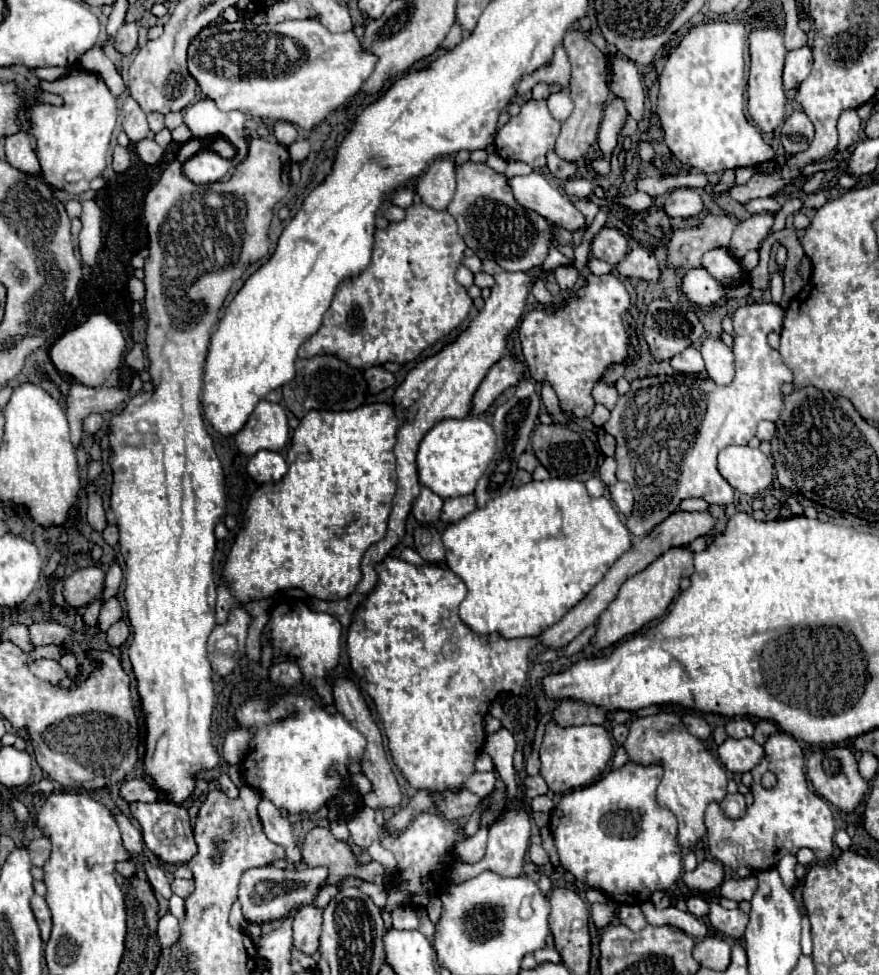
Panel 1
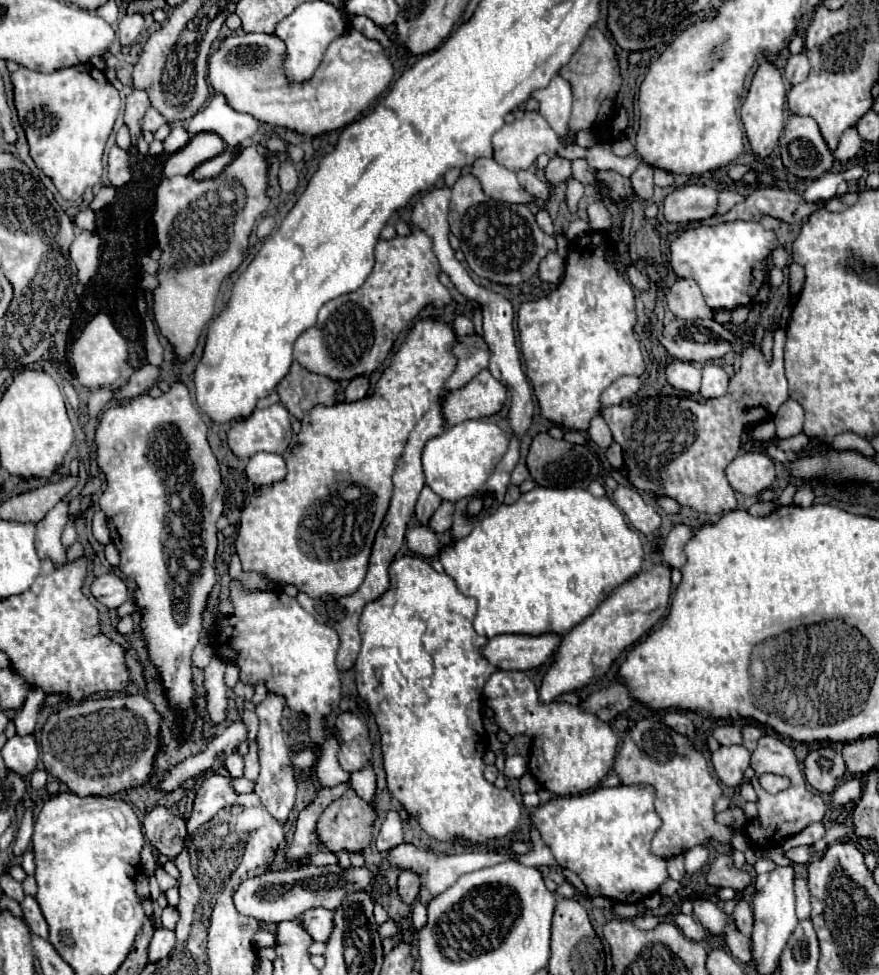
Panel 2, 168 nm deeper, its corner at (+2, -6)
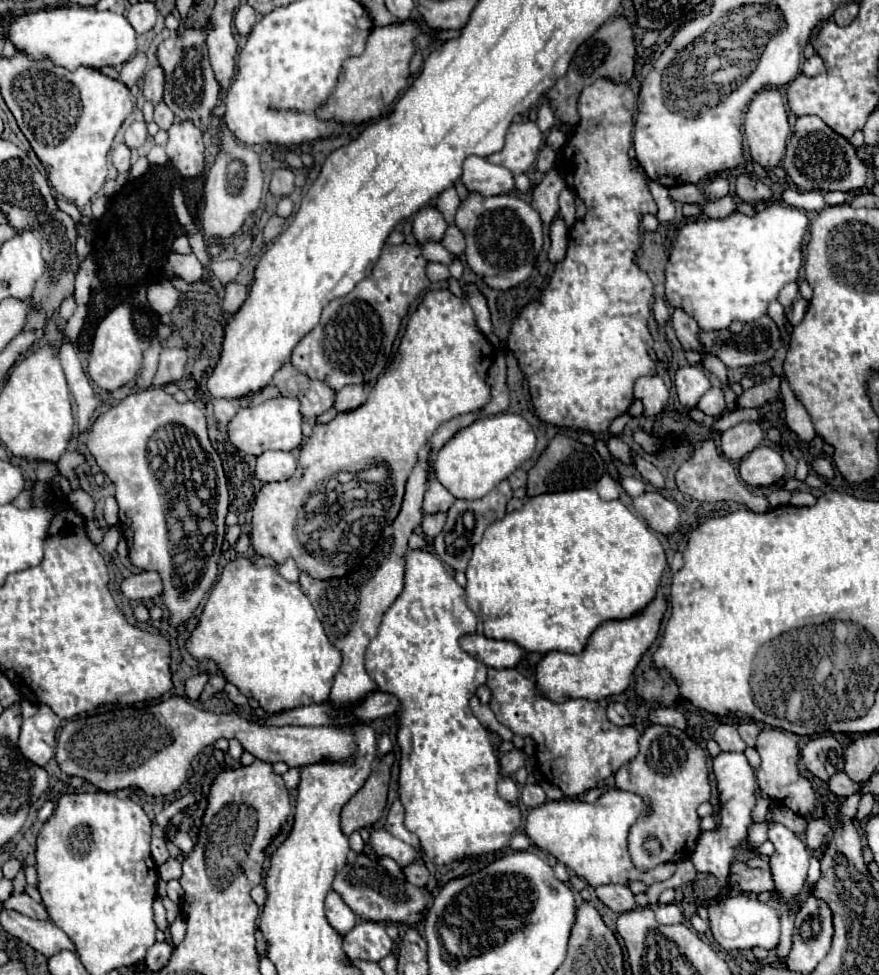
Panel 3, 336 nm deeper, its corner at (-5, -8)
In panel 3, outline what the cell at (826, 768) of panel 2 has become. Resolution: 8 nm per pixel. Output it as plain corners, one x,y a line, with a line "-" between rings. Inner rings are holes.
823,735
823,737
811,739
803,747
801,759
803,759
805,767
825,783
829,781
829,777
843,771
843,765
845,765
843,749
833,735

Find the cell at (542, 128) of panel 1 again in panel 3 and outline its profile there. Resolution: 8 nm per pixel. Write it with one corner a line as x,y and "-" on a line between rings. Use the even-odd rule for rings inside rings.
535,121
513,123
509,127
505,147
501,149
501,165
515,175
525,173
533,167
539,147
543,145
543,133

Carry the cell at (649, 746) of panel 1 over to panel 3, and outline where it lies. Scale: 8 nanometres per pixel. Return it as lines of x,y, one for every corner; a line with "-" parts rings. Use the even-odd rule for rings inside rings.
651,725
639,739
637,757
615,773
615,785
617,789
641,795
651,807
651,813
641,817
629,833
629,853
639,869
653,869
667,861
679,863
693,855
701,837
701,817
697,807
711,799
707,753
699,745
677,727
-
647,837
659,839
659,853
651,855
645,851
643,843

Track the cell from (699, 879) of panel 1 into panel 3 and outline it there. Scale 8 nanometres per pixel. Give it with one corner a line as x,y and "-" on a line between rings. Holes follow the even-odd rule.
733,859
731,861
729,885
737,893
773,891
771,871
767,871
767,869
753,869
745,861
739,861
739,859

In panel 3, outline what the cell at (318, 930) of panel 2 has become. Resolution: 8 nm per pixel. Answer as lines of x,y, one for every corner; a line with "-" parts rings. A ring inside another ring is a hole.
331,891
325,899
325,917
339,935
345,935
357,923
357,917
351,913
351,909
341,901
341,897
335,891

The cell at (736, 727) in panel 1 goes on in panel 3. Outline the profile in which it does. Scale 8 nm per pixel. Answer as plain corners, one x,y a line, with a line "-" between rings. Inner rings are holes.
719,725
715,731
715,741
719,743
721,751
743,751
745,743
739,737
735,725

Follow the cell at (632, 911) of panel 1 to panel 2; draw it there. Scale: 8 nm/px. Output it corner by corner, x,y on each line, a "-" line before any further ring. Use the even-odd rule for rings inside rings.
644,913
644,915
638,915
638,917
634,917
632,919
634,921
634,925
638,927
638,929
654,929
658,923
660,923
660,919
656,917
656,915
652,915
652,913

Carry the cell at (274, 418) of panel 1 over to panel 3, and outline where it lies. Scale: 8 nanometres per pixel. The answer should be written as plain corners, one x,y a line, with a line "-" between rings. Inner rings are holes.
277,397
269,399
261,405
245,407
241,409
231,421
229,421
229,441
243,453
249,455
261,455
267,449
279,449
279,451
291,451
301,445
303,433
301,433
301,413
299,413
299,401
293,397

